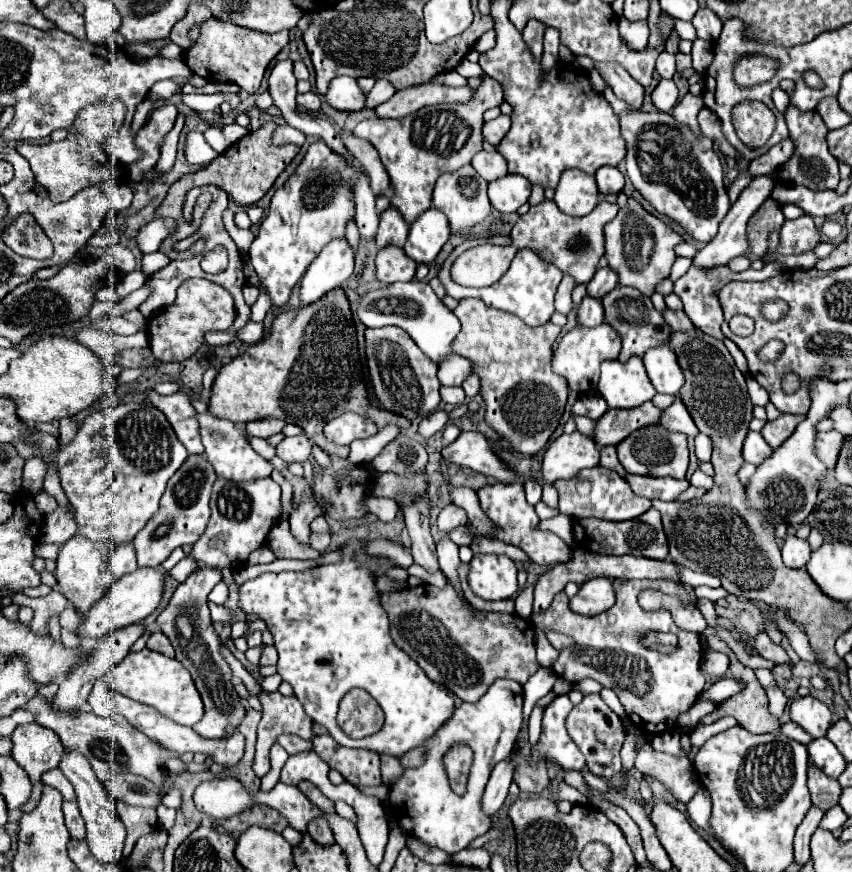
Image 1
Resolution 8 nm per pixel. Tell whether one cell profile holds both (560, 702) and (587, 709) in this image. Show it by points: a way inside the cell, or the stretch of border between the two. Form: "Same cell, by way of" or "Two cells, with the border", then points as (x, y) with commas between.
Two cells, with the border (575, 706), (570, 714), (568, 714), (565, 725), (570, 738), (572, 738), (580, 752), (584, 755), (585, 766)

